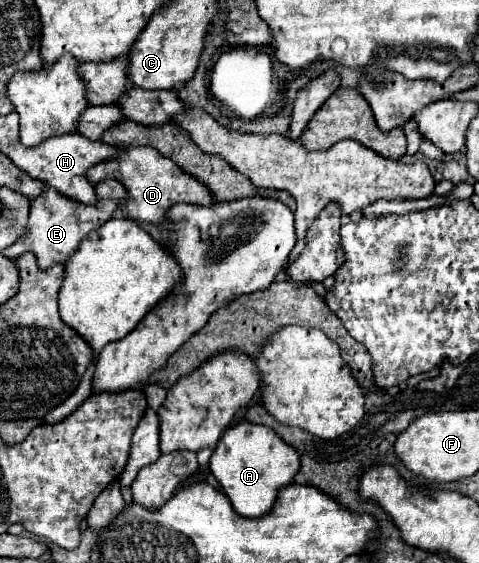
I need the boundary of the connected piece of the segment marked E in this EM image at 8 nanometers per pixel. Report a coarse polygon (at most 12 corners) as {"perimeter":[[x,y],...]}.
{"perimeter":[[58,196],[32,200],[22,236],[38,268],[64,264],[86,234],[112,218],[98,208]]}

